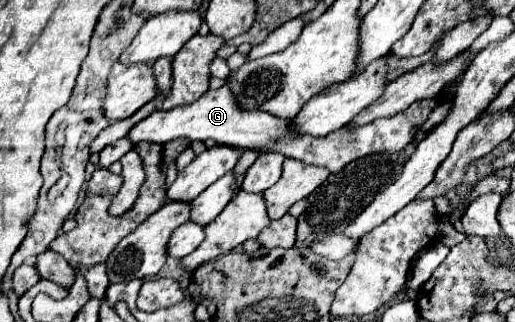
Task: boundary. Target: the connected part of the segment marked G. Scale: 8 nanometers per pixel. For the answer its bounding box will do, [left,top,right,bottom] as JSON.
[126,86,290,148]

